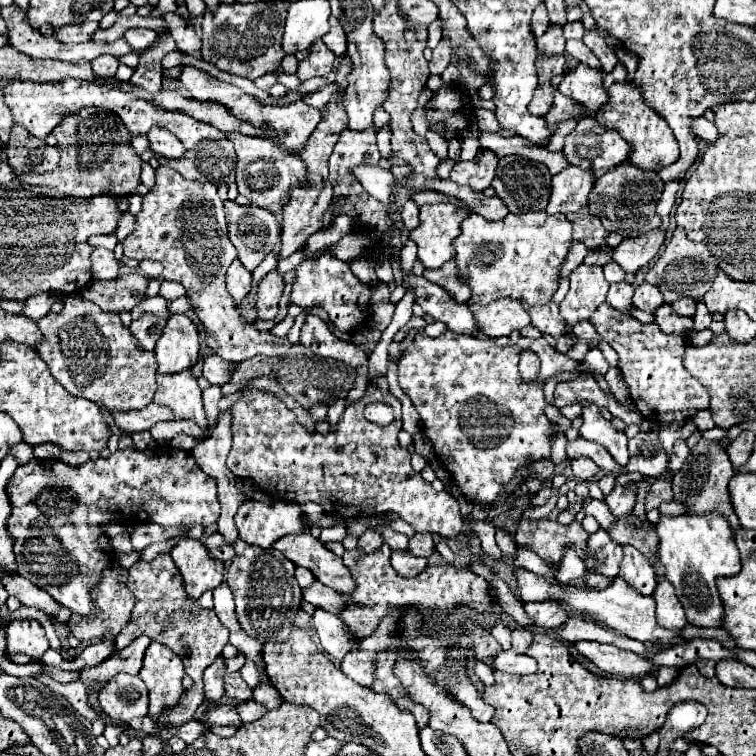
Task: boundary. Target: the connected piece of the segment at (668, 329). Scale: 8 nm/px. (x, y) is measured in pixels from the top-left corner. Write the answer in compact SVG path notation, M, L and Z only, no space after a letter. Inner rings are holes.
M665 304L655 312L655 322L665 334L687 334L693 332L693 318L683 318L675 314L675 310Z

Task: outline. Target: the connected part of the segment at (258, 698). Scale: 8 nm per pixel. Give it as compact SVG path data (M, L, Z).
M259 684L255 688L255 696L253 696L255 702L259 704L265 704L267 710L273 710L273 708L279 708L281 706L281 696L275 692L275 688L271 684Z

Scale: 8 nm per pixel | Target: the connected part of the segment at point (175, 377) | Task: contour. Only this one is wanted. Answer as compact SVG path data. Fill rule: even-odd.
M189 370L177 374L157 372L157 392L153 402L169 406L175 414L175 420L193 418L199 426L209 426L201 404L201 388Z

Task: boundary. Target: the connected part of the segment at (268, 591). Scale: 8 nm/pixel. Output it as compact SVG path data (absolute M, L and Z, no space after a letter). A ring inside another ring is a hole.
M241 540L235 542L235 558L227 568L227 584L233 592L237 606L237 620L249 636L255 636L259 642L269 638L283 640L293 628L297 616L297 606L301 606L301 588L295 580L295 566L277 550L261 550L249 546Z

